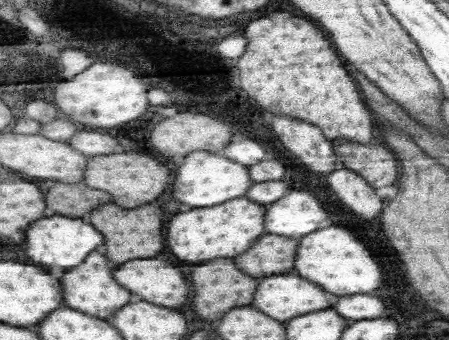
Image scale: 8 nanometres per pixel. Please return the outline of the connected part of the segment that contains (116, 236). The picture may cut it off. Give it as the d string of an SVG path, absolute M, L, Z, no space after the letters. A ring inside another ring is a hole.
M114 203L93 209L82 219L92 221L96 229L104 229L104 237L108 237L106 253L116 263L126 263L130 259L150 259L162 253L164 237L162 237L162 209L156 205L142 205L140 209L122 209Z

